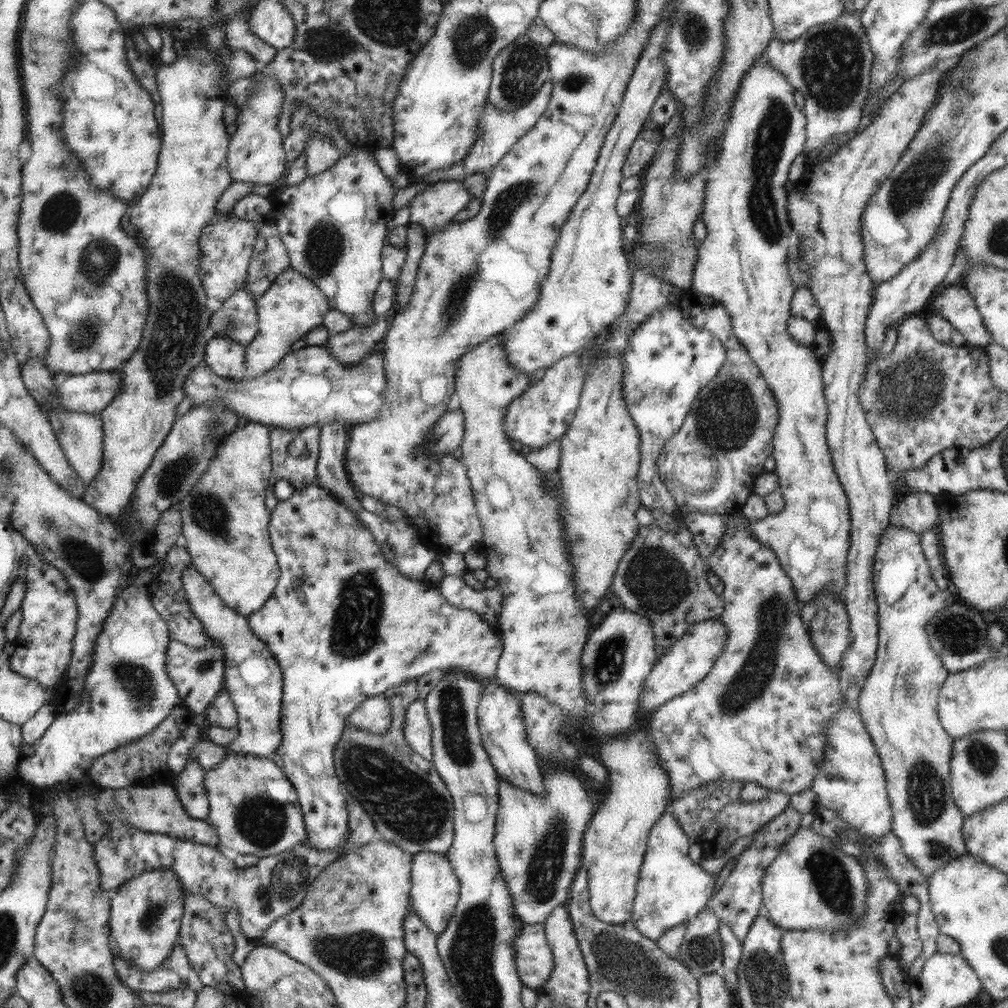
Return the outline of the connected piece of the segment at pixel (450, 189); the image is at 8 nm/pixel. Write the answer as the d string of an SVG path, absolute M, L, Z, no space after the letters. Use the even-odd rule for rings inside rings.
M438 181L416 194L406 205L409 208L407 225L417 222L428 233L437 233L452 222L456 214L469 204L472 197L474 196L466 190L462 181Z

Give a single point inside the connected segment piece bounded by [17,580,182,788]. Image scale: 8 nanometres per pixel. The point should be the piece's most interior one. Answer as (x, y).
(127, 692)

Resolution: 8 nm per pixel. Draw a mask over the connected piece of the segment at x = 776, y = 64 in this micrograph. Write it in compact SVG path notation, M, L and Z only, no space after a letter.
M845 12L843 16L832 22L809 28L796 40L783 41L774 36L768 43L766 56L767 62L782 73L795 90L804 96L805 105L802 111L805 114L807 125L805 126L806 140L803 153L806 158L815 158L815 152L820 152L825 148L825 144L833 138L846 143L849 136L855 134L864 123L861 122L861 115L866 96L868 96L869 84L873 81L871 75L873 52L860 19Z

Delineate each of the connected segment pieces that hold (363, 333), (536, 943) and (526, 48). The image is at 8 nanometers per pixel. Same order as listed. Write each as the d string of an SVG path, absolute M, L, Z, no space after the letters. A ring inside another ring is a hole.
M394 308L394 311L390 314L390 316L380 317L372 322L372 325L366 325L366 327L360 327L360 329L350 328L344 332L331 334L330 338L328 338L328 342L326 342L327 349L336 357L336 360L340 363L344 363L344 365L352 365L352 363L360 363L362 359L371 351L375 350L381 343L384 341L386 337L386 332L388 332L388 328L390 326L390 317L396 312L397 310Z
M543 925L522 927L515 945L515 965L524 987L537 989L554 969L552 951L548 946Z
M529 33L518 35L512 44L500 50L492 61L492 80L489 88L488 102L497 106L498 110L511 111L521 107L524 103L530 102L532 98L541 89L541 86L551 80L551 72L547 58L547 47L536 44L530 37Z

